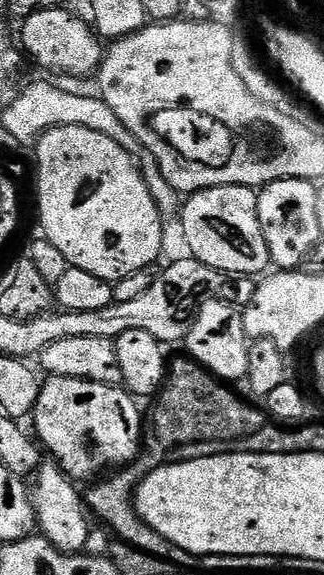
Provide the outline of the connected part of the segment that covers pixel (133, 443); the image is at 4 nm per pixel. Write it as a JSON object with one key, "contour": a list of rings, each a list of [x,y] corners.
{"contour":[[[50,377],[41,382],[32,422],[41,448],[71,479],[82,483],[85,477],[97,478],[139,456],[144,413],[137,404],[125,388],[116,385]]]}

